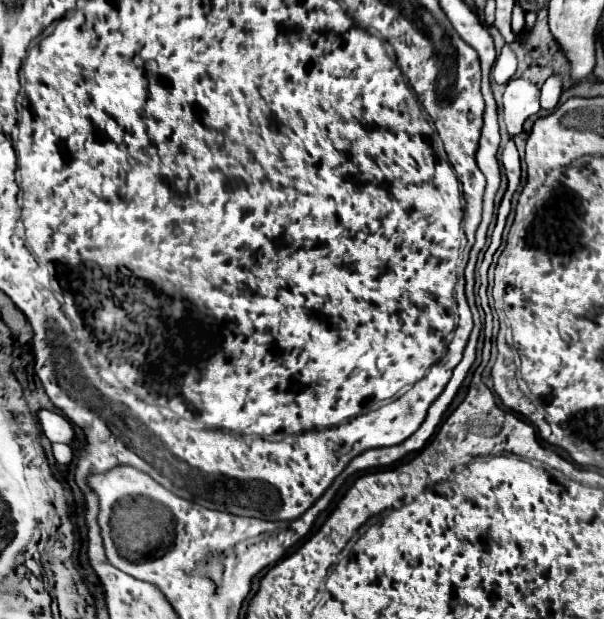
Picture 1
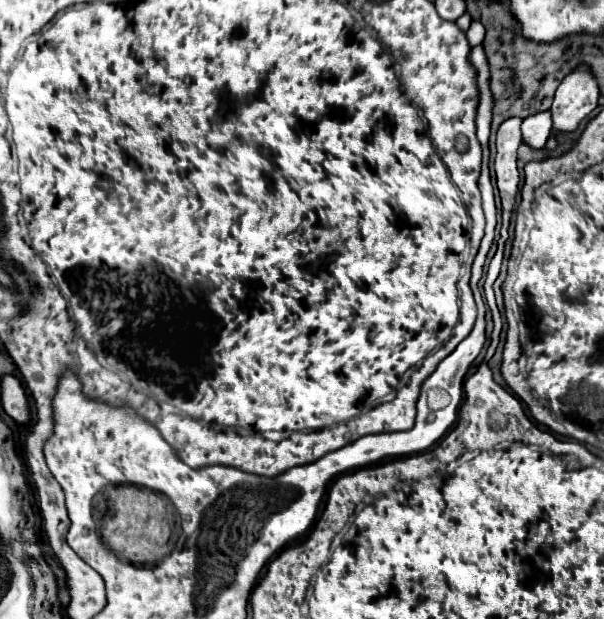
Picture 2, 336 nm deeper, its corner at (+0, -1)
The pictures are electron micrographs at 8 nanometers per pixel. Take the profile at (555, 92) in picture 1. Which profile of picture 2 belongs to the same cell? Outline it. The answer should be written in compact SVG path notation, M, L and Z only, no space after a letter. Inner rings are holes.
M543 111L541 115L531 115L521 125L523 143L531 149L543 149L547 143L547 137L551 135L551 113Z

